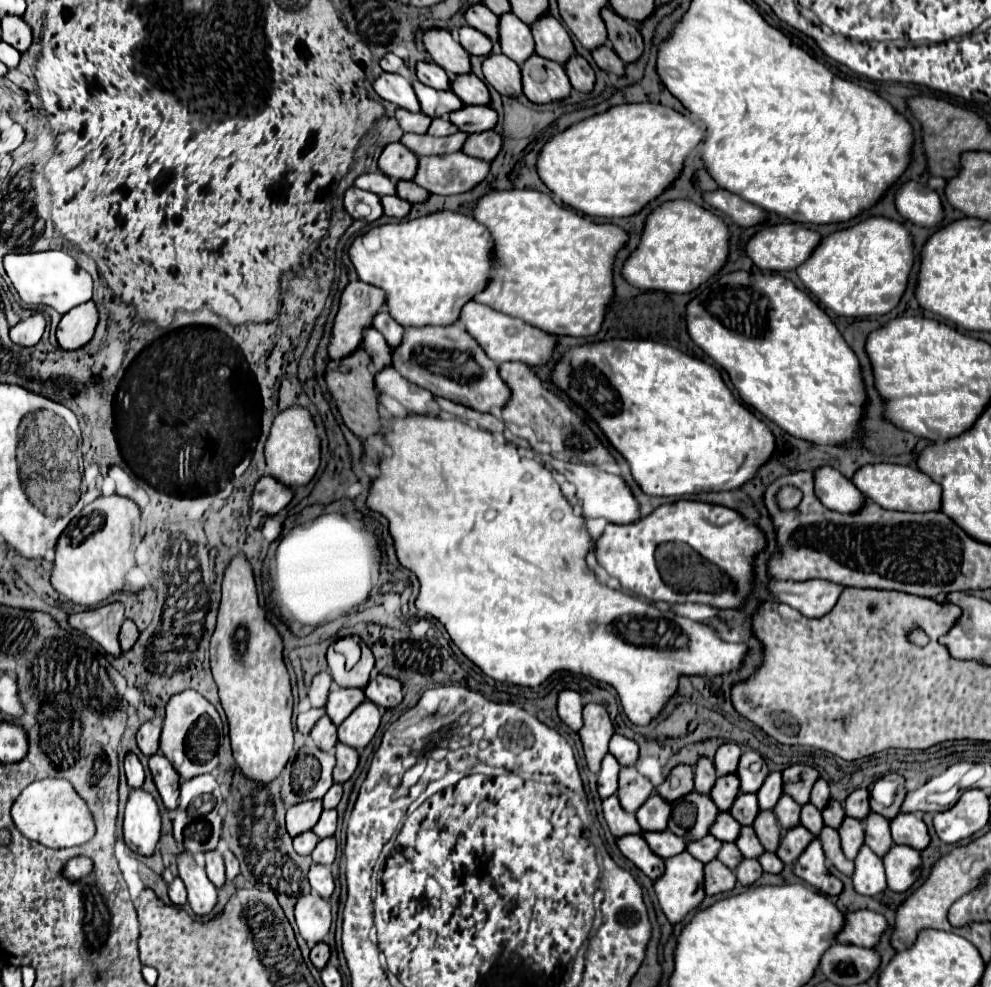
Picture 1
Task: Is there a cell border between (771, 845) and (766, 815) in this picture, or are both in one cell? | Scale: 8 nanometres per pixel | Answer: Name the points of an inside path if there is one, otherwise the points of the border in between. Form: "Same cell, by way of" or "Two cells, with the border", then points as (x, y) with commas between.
Same cell, by way of (763, 831)

